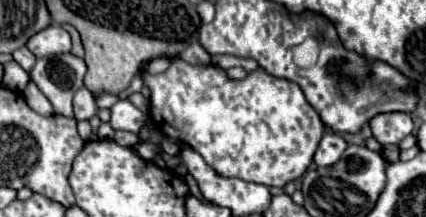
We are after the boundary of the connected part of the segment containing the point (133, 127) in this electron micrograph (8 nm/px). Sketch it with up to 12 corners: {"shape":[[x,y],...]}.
{"shape":[[121,100],[111,108],[113,130],[139,130],[149,116],[131,102]]}

